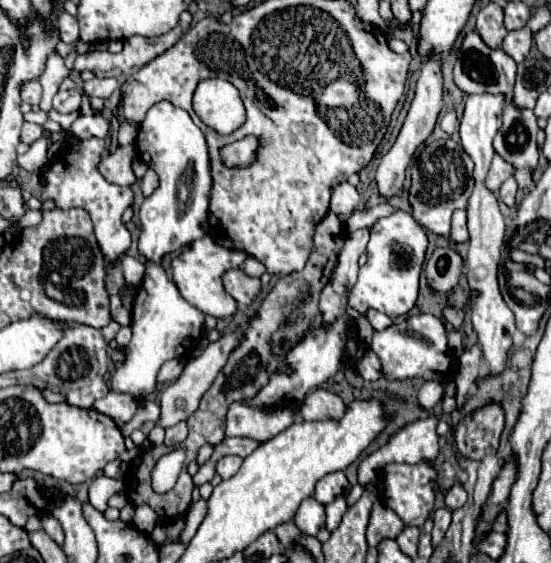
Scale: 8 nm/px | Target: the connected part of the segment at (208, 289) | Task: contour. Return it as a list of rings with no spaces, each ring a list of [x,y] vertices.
[[[210,236],[196,240],[186,252],[182,252],[178,258],[172,260],[170,274],[176,282],[180,294],[186,302],[190,302],[194,308],[198,308],[202,314],[210,314],[214,318],[230,318],[236,312],[236,300],[224,292],[222,276],[228,268],[240,268],[242,262],[248,258],[248,254],[240,250],[228,250],[216,244]]]

